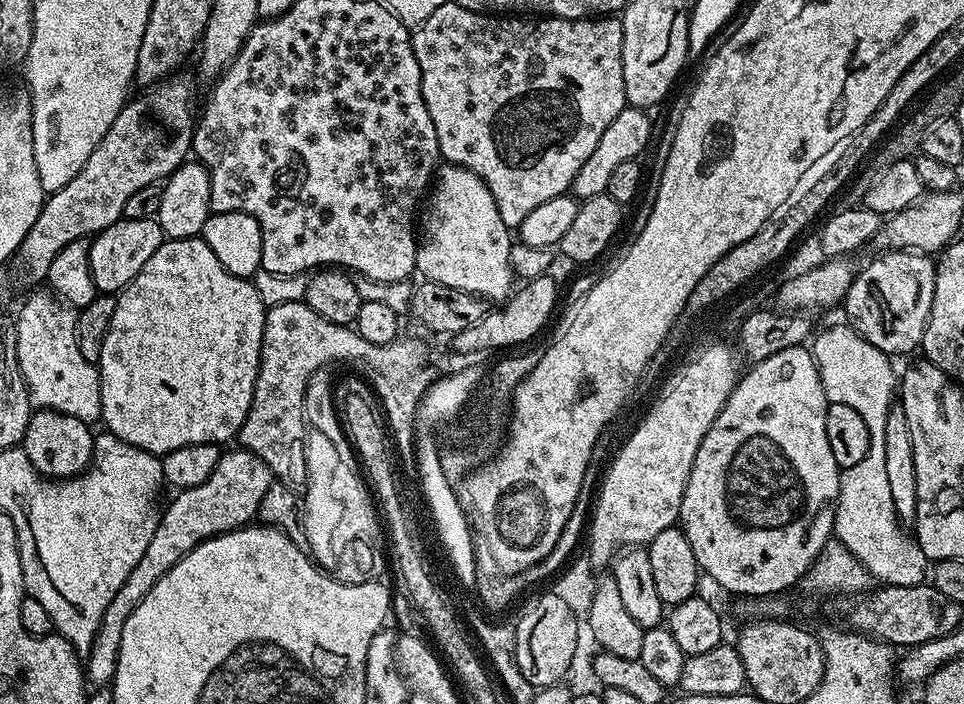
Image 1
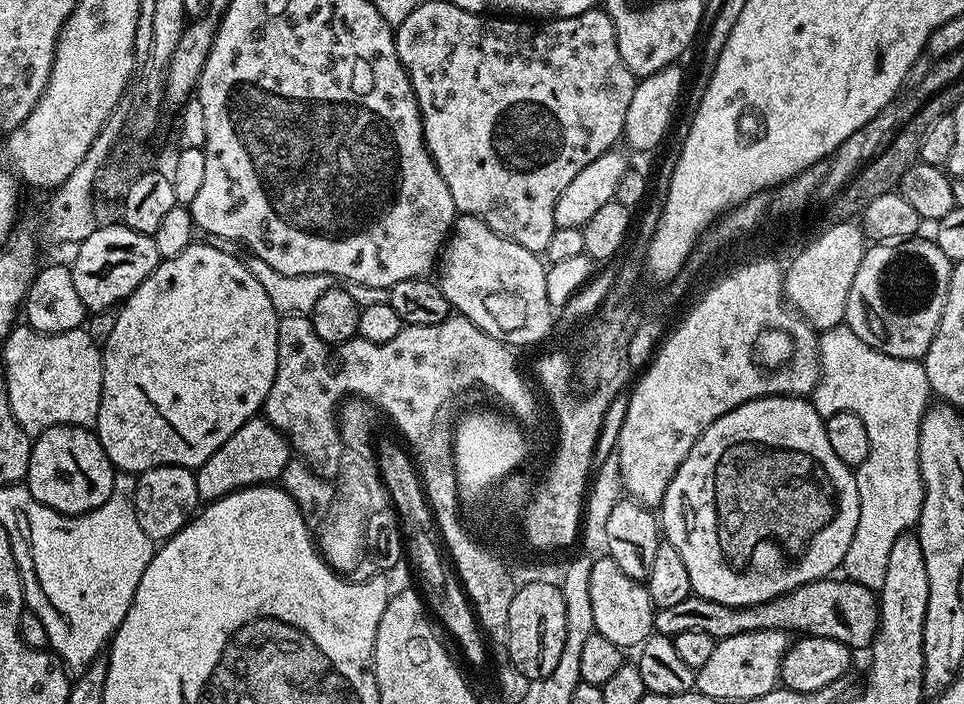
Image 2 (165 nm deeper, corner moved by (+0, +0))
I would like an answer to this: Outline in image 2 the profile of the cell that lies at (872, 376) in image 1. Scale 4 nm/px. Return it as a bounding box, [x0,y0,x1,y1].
[810,323,930,590]

